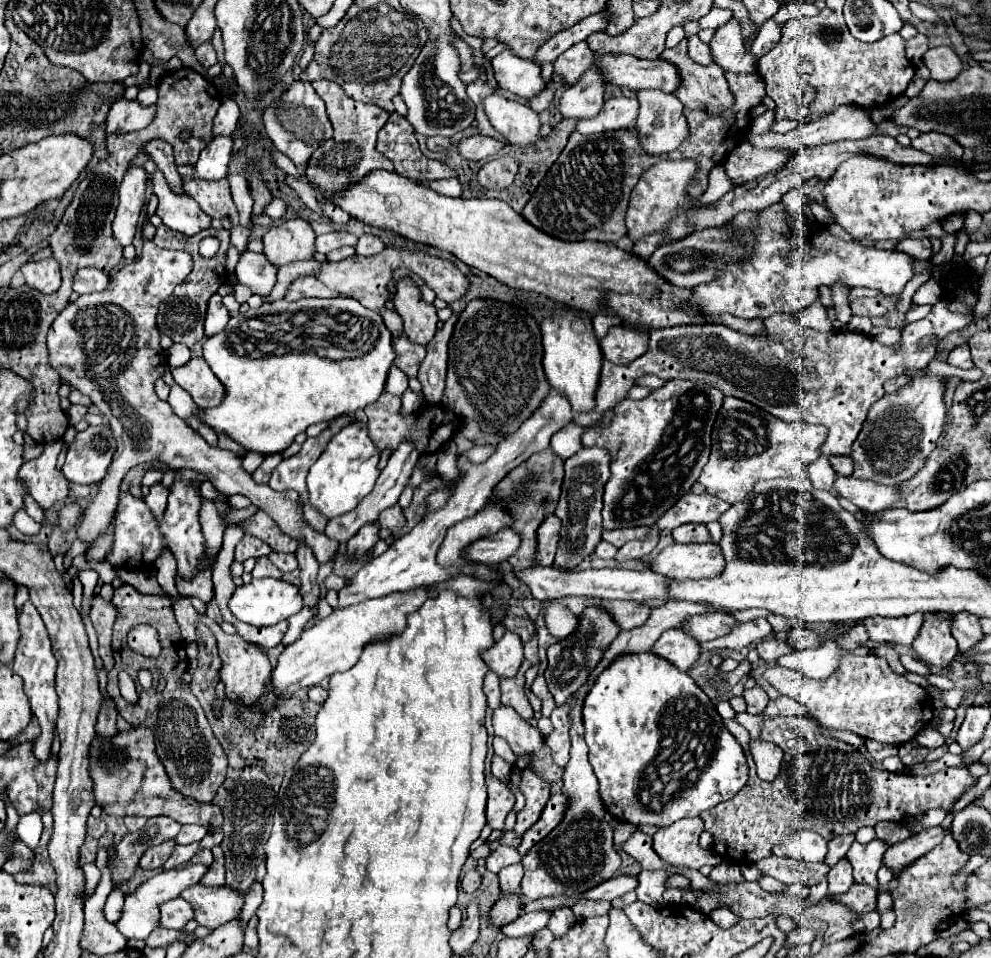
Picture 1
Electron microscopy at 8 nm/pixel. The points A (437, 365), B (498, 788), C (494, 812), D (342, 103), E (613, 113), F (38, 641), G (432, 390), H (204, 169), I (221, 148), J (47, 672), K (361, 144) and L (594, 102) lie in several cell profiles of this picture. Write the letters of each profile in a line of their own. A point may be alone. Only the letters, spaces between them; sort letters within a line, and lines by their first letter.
A G
B C
D K
E
F J
H I
L

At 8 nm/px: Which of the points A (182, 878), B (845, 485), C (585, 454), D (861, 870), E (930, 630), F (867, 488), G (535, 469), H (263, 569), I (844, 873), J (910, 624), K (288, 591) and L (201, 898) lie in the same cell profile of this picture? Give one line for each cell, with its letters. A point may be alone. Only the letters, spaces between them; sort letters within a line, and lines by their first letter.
A
B F
C
D
E
G
H
I
J
K
L

